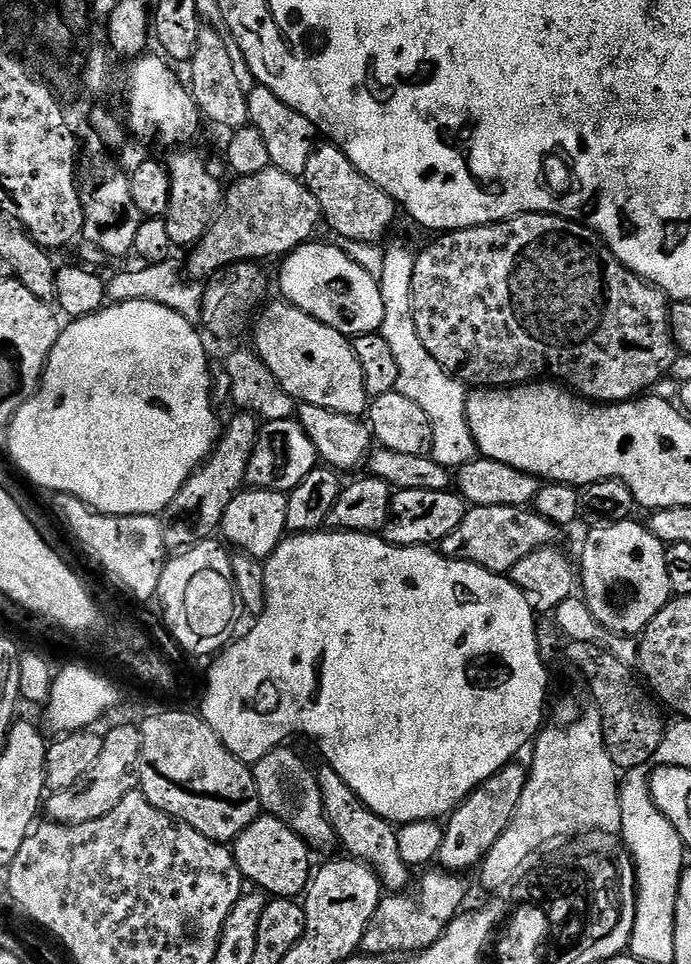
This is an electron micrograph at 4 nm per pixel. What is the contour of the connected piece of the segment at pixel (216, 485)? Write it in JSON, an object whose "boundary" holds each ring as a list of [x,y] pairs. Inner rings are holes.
{"boundary":[[[236,415],[238,416],[229,424],[223,425],[211,456],[192,473],[182,490],[174,494],[170,506],[162,513],[162,542],[169,553],[183,552],[185,548],[192,548],[198,542],[213,539],[226,514],[226,506],[230,506],[236,493],[245,487],[248,463],[252,457],[254,442],[260,433],[260,424],[254,415]]]}

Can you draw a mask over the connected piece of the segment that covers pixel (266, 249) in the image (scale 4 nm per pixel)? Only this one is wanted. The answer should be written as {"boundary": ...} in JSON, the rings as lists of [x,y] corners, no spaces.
{"boundary":[[[268,167],[258,173],[239,177],[232,188],[225,193],[222,200],[222,211],[208,227],[206,235],[200,239],[188,254],[186,259],[186,274],[189,279],[200,282],[216,272],[221,273],[224,269],[239,262],[255,261],[262,262],[264,258],[282,258],[291,253],[297,246],[307,243],[317,226],[321,225],[323,216],[321,206],[303,181],[285,171]]]}

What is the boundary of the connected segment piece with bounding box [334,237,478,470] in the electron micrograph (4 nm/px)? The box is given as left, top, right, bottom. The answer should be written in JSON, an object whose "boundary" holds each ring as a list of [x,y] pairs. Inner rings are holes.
{"boundary":[[[335,239],[336,247],[351,256],[352,260],[372,277],[379,279],[380,293],[383,302],[383,324],[379,335],[385,338],[386,344],[393,351],[398,363],[398,382],[396,391],[412,402],[418,404],[432,426],[432,460],[443,468],[455,470],[466,462],[477,459],[476,443],[470,434],[468,419],[465,414],[467,387],[460,383],[455,376],[450,376],[443,366],[425,346],[417,334],[414,324],[412,306],[412,286],[414,262],[416,256],[404,246],[392,246],[386,252],[381,245],[363,244],[350,239]]]}

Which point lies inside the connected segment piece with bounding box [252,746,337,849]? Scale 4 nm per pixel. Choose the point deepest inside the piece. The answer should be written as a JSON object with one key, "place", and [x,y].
{"place":[287,785]}

